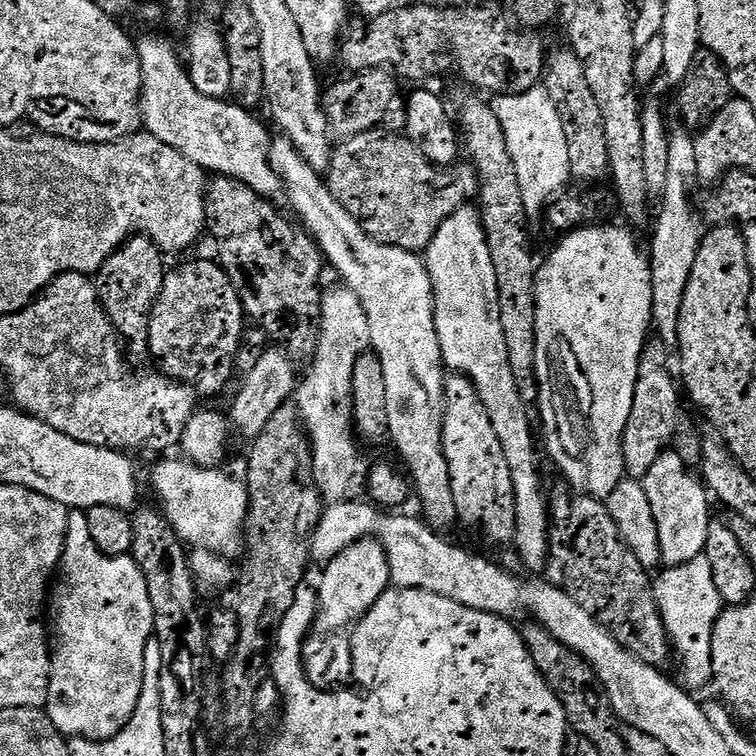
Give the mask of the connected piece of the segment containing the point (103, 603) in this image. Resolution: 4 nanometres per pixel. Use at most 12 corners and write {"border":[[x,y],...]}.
{"border":[[68,514],[46,711],[113,740],[142,694],[144,572]]}

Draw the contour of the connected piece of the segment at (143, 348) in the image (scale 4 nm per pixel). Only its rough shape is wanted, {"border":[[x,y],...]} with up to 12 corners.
{"border":[[121,244],[94,283],[133,361],[149,355],[165,253]]}

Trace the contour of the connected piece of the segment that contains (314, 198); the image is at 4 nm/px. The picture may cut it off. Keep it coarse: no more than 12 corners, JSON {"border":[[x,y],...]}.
{"border":[[323,175],[288,191],[365,306],[382,370],[444,406],[428,265],[375,240]]}

